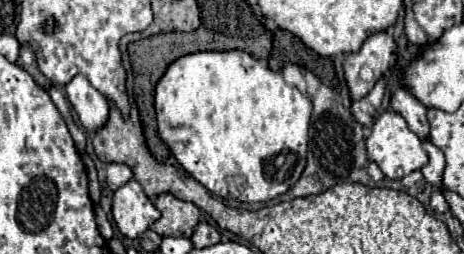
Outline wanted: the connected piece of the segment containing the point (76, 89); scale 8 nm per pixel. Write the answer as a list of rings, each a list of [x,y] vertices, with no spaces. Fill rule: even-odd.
[[[74,76],[70,84],[66,84],[66,98],[86,130],[96,132],[104,126],[110,108],[108,100],[84,76]]]

